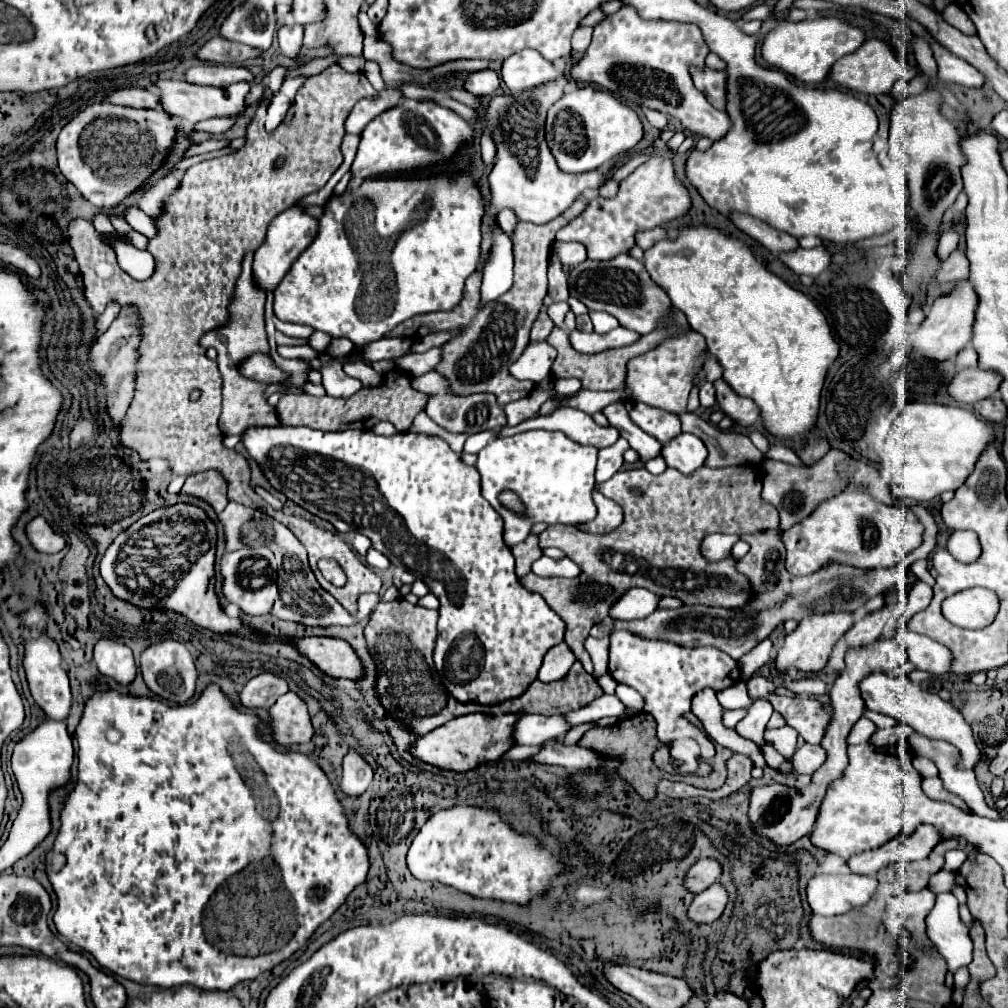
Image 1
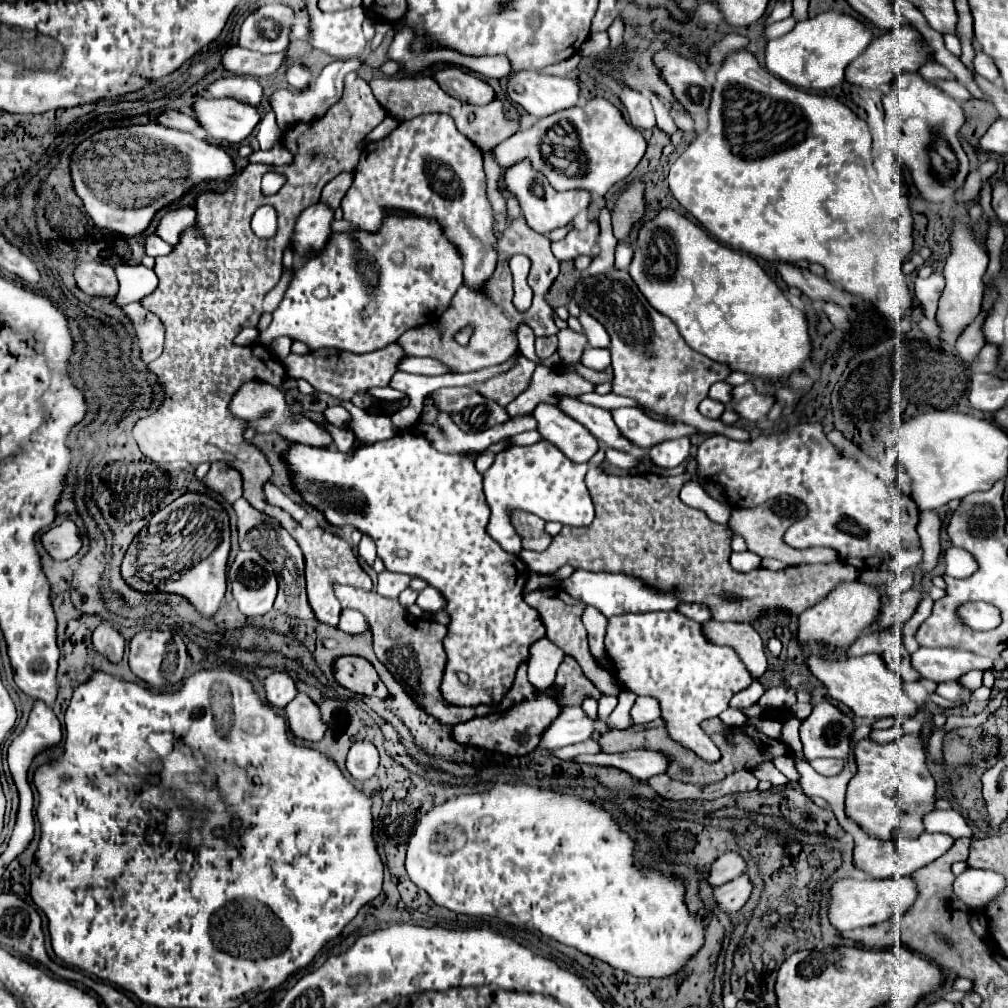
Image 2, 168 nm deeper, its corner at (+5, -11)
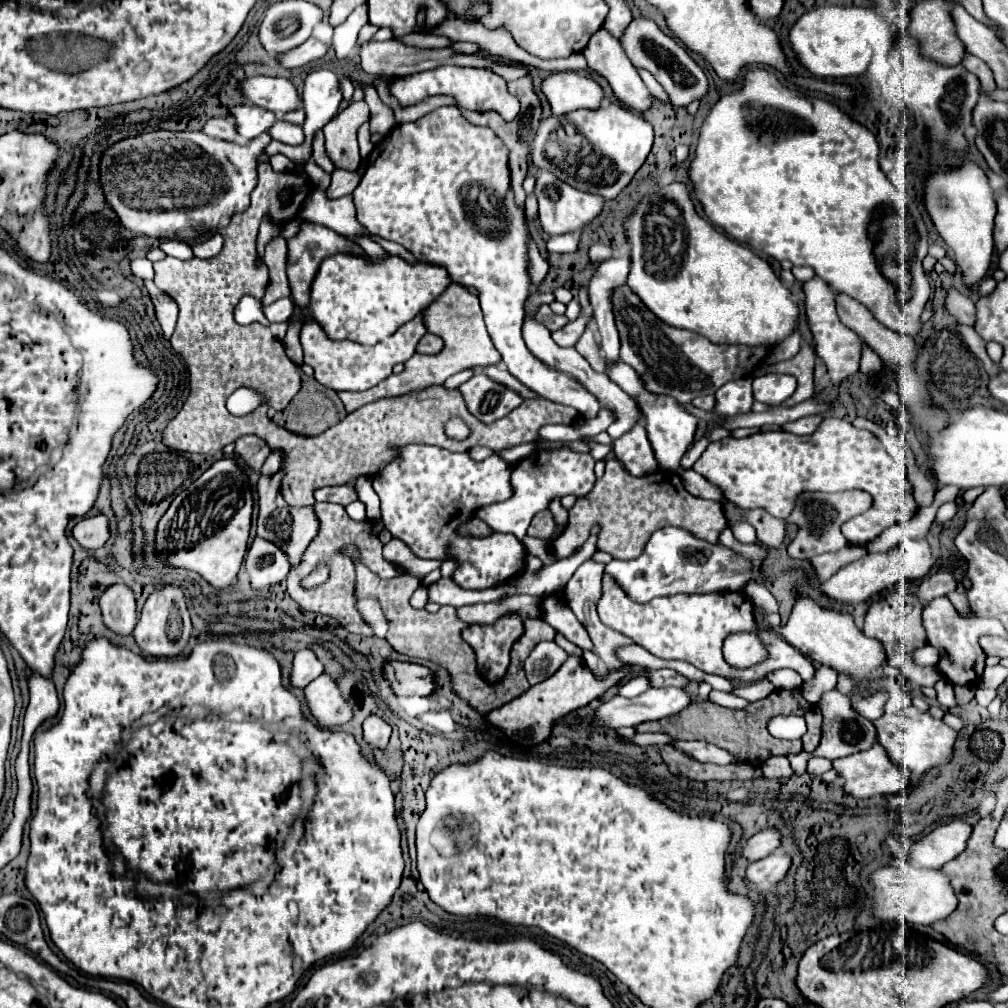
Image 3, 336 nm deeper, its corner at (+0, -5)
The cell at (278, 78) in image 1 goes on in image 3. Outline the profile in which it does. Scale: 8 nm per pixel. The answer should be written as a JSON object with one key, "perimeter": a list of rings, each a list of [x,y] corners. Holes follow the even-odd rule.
{"perimeter":[[[282,154],[272,156],[272,158],[270,158],[270,164],[272,164],[272,168],[274,168],[276,172],[292,172],[292,170],[294,170],[294,164],[292,164],[286,156],[282,156]]]}

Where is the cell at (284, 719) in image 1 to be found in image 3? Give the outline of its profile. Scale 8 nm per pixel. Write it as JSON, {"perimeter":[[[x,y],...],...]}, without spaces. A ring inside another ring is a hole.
{"perimeter":[[[328,674],[318,676],[304,688],[308,706],[324,728],[340,726],[352,720],[352,704],[342,696],[336,680]]]}

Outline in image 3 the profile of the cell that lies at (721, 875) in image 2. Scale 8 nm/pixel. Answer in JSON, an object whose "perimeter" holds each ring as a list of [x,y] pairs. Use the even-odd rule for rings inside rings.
{"perimeter":[[[766,828],[766,830],[754,834],[754,836],[746,842],[746,846],[744,846],[744,856],[746,856],[750,862],[760,860],[760,858],[772,854],[772,852],[780,846],[780,840],[782,840],[782,836],[780,836],[780,832],[778,832],[776,828]]]}

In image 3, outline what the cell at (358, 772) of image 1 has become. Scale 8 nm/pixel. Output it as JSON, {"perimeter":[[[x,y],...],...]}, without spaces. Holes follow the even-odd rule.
{"perimeter":[[[372,714],[364,720],[364,740],[368,744],[378,744],[378,748],[386,748],[392,734],[392,726],[384,722],[380,716]]]}

